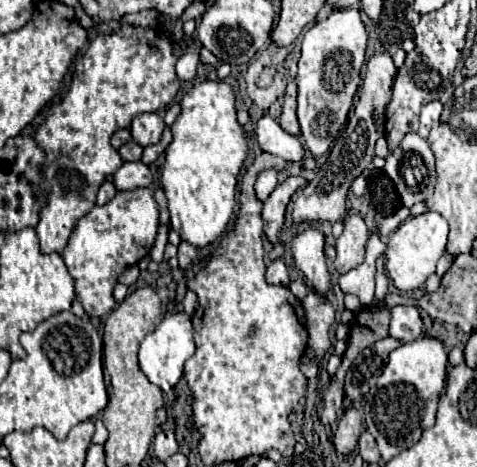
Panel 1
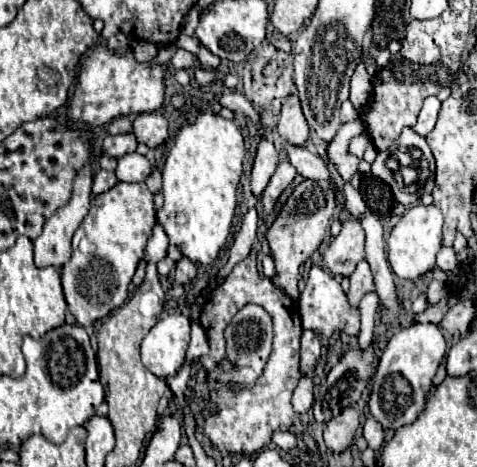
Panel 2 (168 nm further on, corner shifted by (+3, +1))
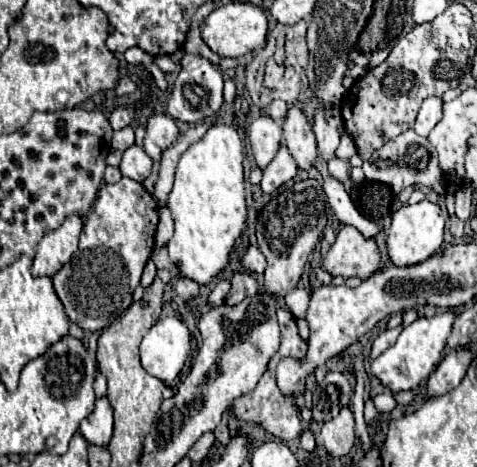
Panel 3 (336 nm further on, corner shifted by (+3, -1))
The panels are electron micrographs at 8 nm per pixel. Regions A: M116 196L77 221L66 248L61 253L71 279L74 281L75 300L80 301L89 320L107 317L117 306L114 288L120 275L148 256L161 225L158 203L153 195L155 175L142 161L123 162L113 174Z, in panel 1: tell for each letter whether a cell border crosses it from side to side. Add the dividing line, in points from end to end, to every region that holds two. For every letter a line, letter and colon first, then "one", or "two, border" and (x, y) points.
A: two, border (151, 186), (139, 186), (129, 190), (117, 191)

